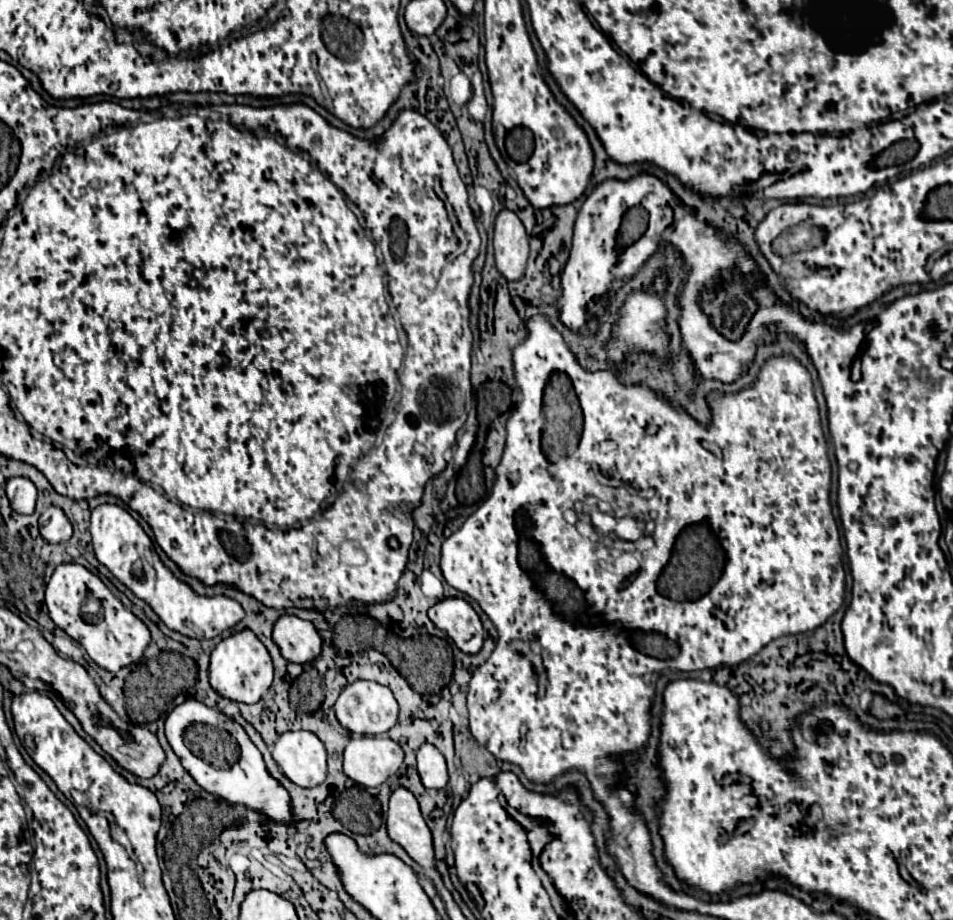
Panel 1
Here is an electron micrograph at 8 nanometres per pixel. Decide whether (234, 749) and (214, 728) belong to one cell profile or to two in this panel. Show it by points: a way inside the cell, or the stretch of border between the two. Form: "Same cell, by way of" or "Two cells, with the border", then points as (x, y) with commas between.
Same cell, by way of (226, 737)

